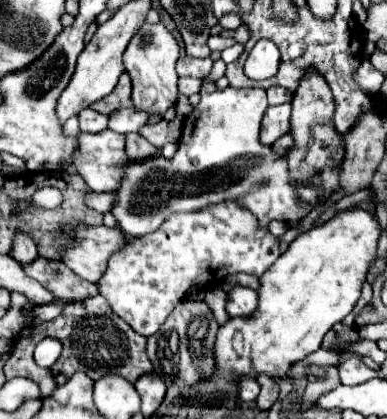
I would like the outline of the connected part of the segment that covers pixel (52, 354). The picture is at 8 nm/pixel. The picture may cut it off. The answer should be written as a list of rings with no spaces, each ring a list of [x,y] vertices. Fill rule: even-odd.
[[[43,338],[35,348],[35,362],[41,368],[51,368],[55,360],[61,356],[61,344],[55,338]]]

